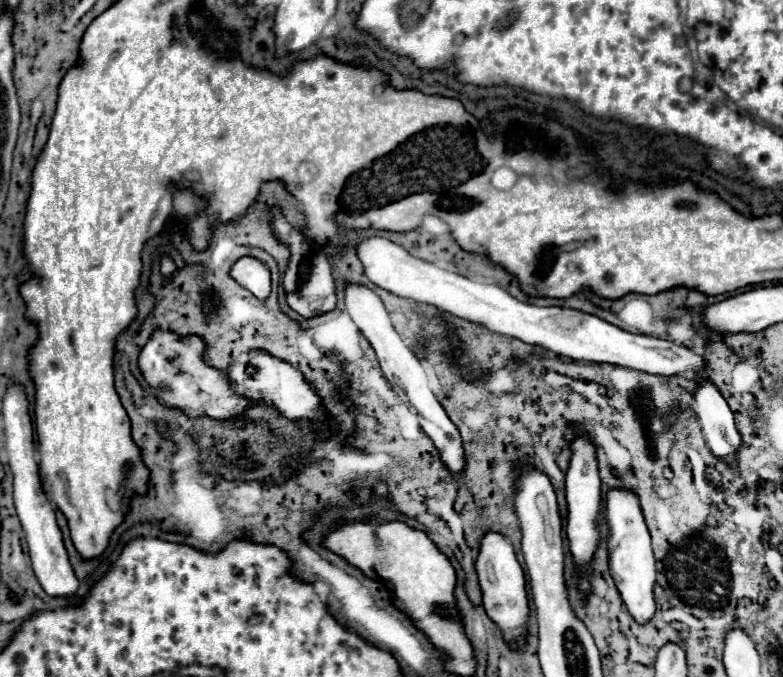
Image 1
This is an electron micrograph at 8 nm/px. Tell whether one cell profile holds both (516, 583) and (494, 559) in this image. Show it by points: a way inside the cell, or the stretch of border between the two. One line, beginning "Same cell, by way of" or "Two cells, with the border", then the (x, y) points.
Same cell, by way of (501, 575)

